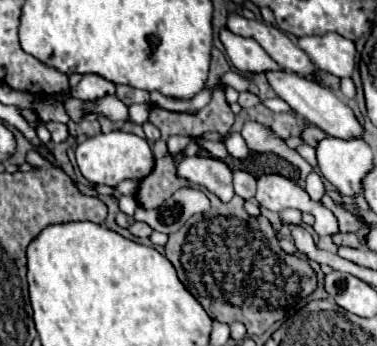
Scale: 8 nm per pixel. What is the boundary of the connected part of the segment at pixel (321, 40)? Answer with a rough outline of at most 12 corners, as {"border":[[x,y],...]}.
{"border":[[335,32],[299,38],[317,68],[355,72],[355,42]]}

